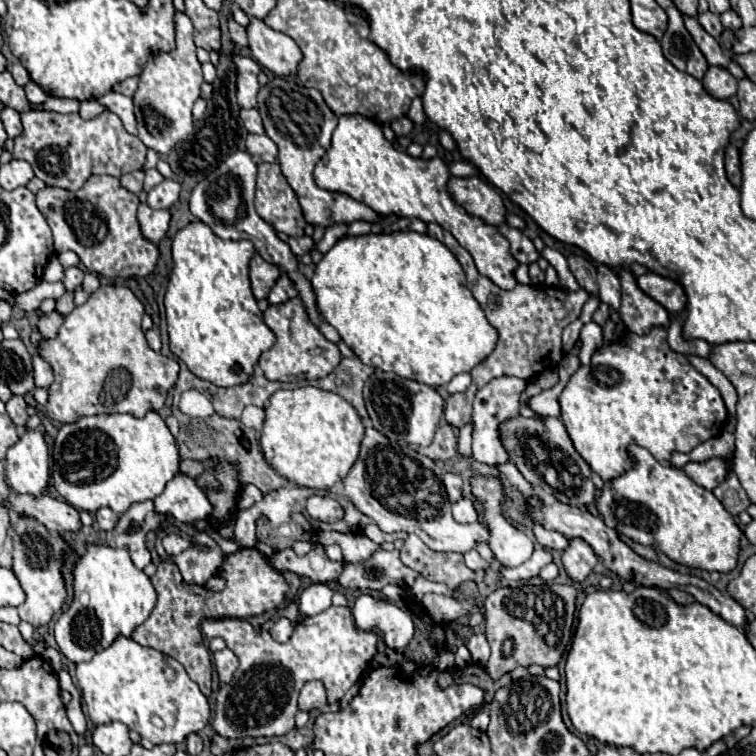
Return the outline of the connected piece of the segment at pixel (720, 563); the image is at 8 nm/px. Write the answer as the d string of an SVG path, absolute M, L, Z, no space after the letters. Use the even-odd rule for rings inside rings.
M630 446L630 456L636 460L634 468L626 470L620 478L610 480L610 488L604 488L600 498L598 498L598 510L606 526L622 532L624 536L662 550L670 560L690 566L690 568L700 568L708 572L732 572L738 564L738 552L740 552L740 538L742 530L738 528L734 516L720 504L720 500L706 488L694 484L684 470L660 464L648 450L640 446Z

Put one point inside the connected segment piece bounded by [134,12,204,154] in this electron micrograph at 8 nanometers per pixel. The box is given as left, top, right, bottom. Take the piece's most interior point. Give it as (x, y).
(168, 88)

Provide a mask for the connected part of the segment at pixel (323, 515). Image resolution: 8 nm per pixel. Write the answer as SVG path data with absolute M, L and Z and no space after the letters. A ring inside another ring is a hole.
M314 494L314 496L308 498L306 510L308 510L308 514L312 518L322 520L322 522L338 522L344 516L342 506L334 498L318 496L318 494Z

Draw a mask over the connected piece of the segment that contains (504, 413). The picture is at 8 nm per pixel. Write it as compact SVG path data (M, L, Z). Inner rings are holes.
M500 376L488 382L484 388L478 390L474 398L474 410L472 410L472 454L478 462L488 466L500 466L508 462L508 452L500 438L500 424L504 424L510 418L520 416L520 394L526 390L526 382L514 376Z

